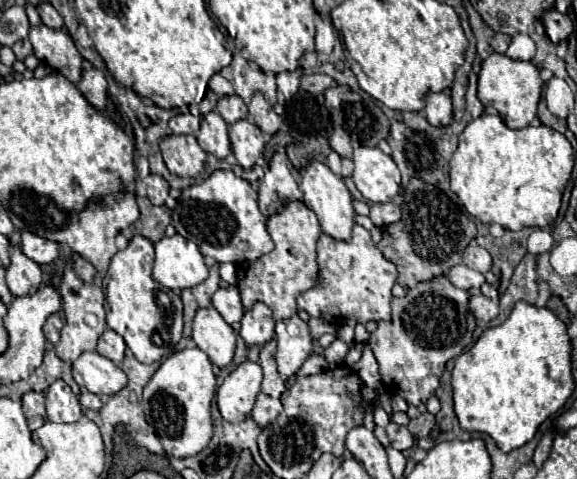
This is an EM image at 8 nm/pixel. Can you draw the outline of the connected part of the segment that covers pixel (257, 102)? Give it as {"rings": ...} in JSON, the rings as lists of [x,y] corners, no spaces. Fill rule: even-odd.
{"rings":[[[255,93],[251,103],[249,103],[249,115],[253,115],[255,119],[255,125],[263,131],[263,133],[277,133],[279,131],[279,125],[281,125],[281,117],[273,111],[273,105],[261,95],[261,93]]]}

